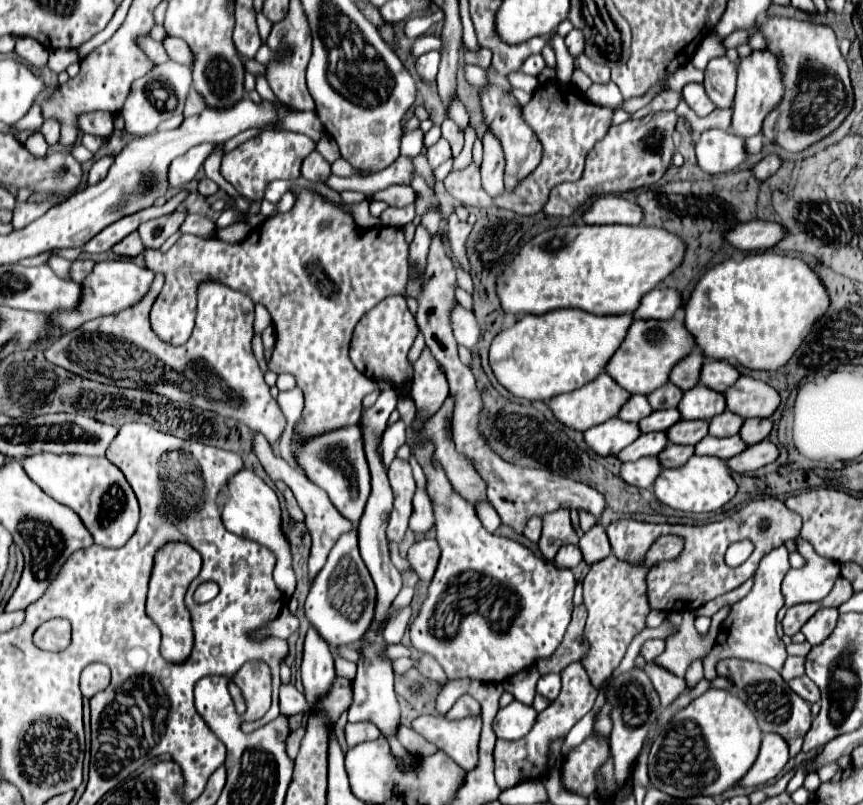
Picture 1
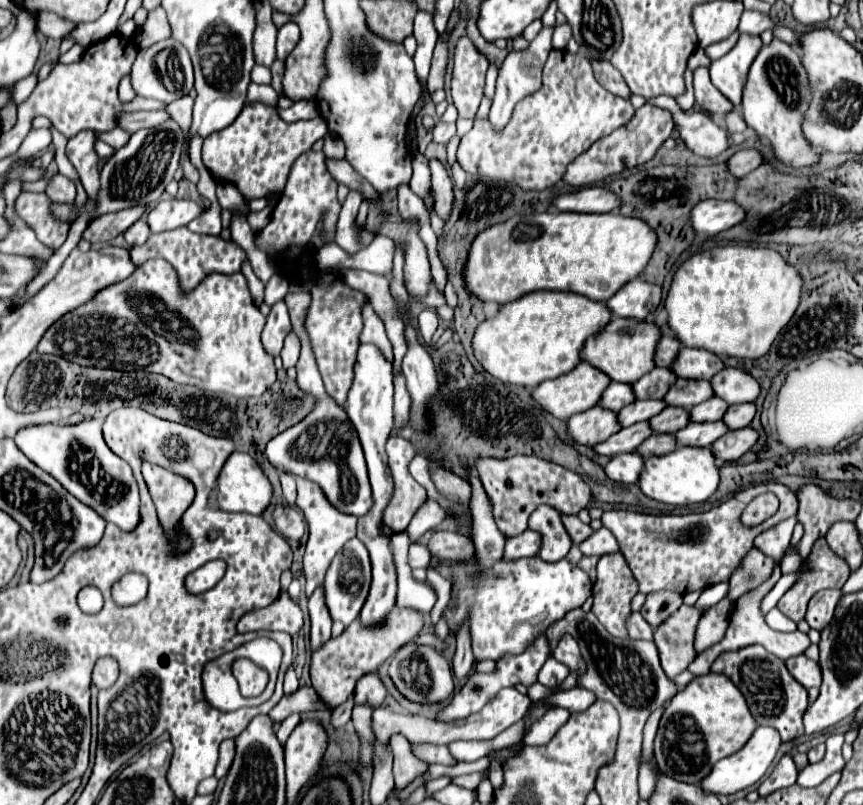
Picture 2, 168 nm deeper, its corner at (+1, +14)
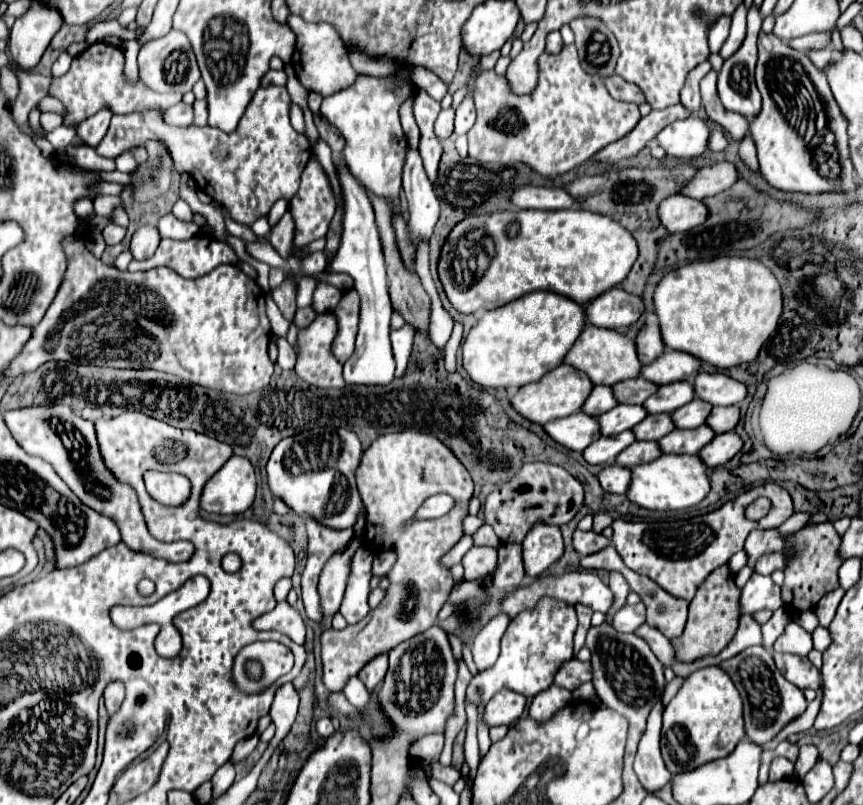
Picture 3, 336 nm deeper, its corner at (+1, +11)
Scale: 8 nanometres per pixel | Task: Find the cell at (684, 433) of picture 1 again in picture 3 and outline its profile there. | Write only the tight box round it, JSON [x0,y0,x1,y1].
[632,414,676,440]

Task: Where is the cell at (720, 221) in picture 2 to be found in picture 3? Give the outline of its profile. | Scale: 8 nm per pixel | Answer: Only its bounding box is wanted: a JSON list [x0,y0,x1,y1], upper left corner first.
[658,196,710,232]

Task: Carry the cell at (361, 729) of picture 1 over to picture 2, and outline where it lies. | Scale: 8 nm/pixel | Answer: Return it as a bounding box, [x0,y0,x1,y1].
[354,673,386,709]

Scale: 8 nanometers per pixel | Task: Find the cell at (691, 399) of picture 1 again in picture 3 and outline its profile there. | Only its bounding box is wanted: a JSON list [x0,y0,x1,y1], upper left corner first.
[644,382,694,414]

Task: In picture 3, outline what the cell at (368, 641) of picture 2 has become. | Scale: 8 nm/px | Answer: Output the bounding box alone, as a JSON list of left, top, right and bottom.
[320,430,474,692]

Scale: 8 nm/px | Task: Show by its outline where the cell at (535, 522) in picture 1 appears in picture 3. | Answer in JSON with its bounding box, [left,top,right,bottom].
[522,522,564,578]

